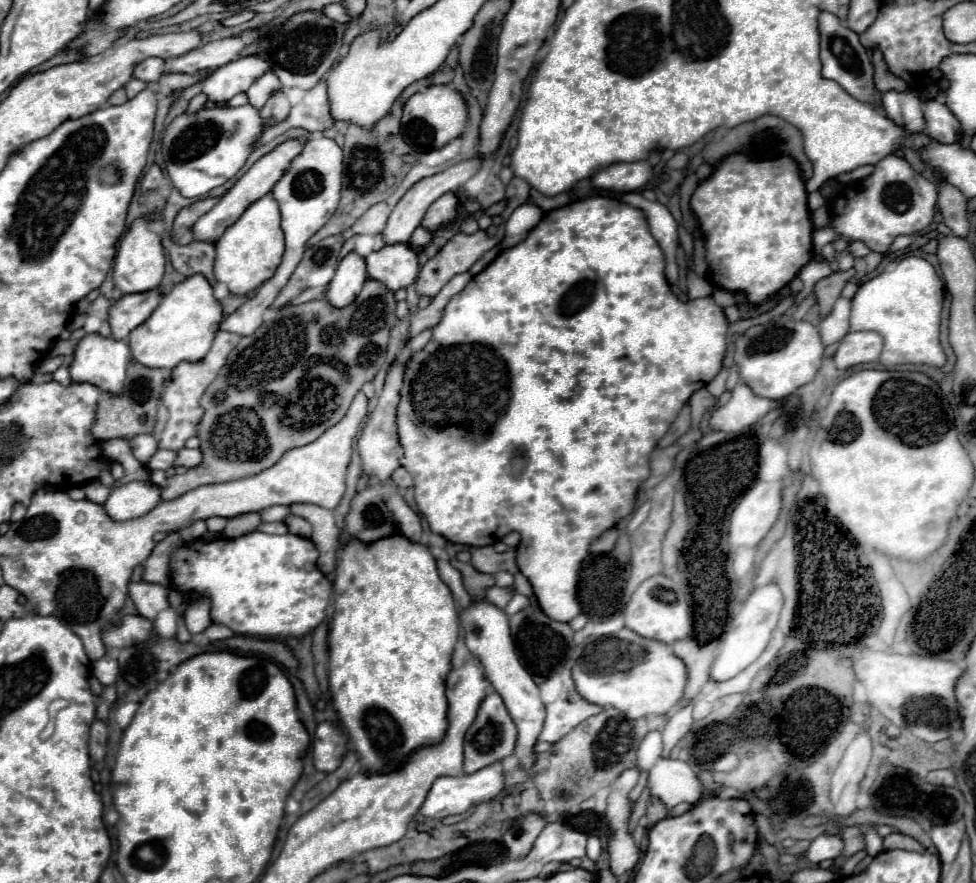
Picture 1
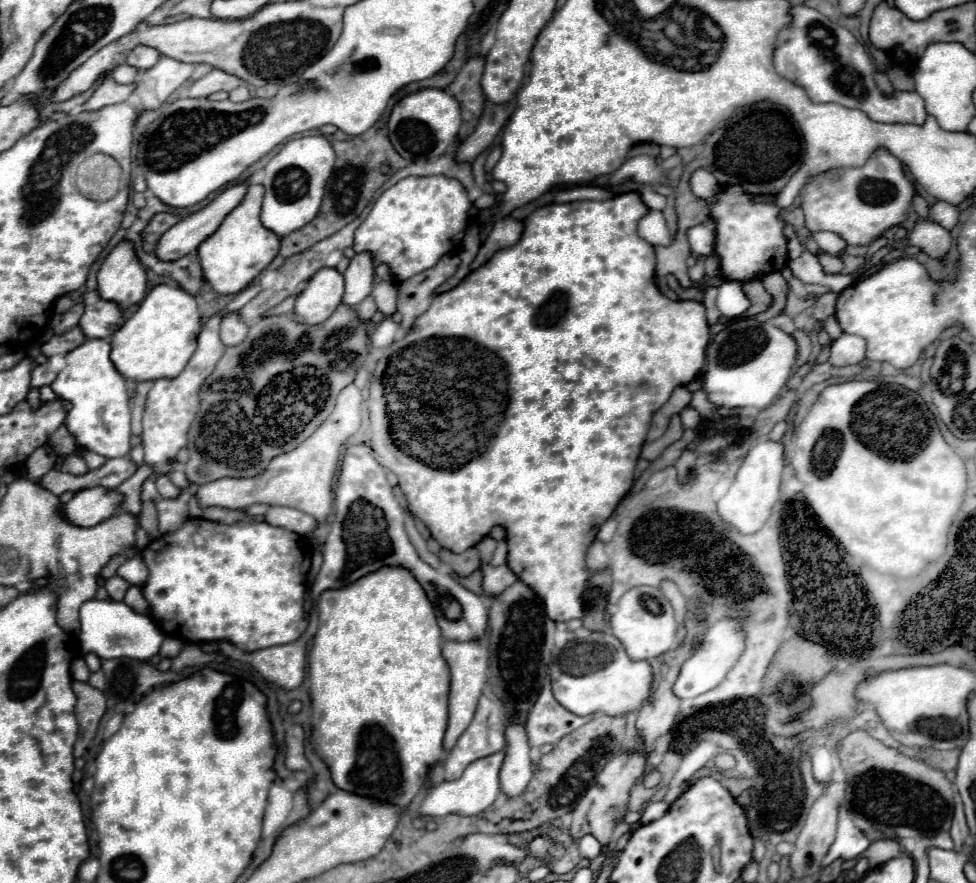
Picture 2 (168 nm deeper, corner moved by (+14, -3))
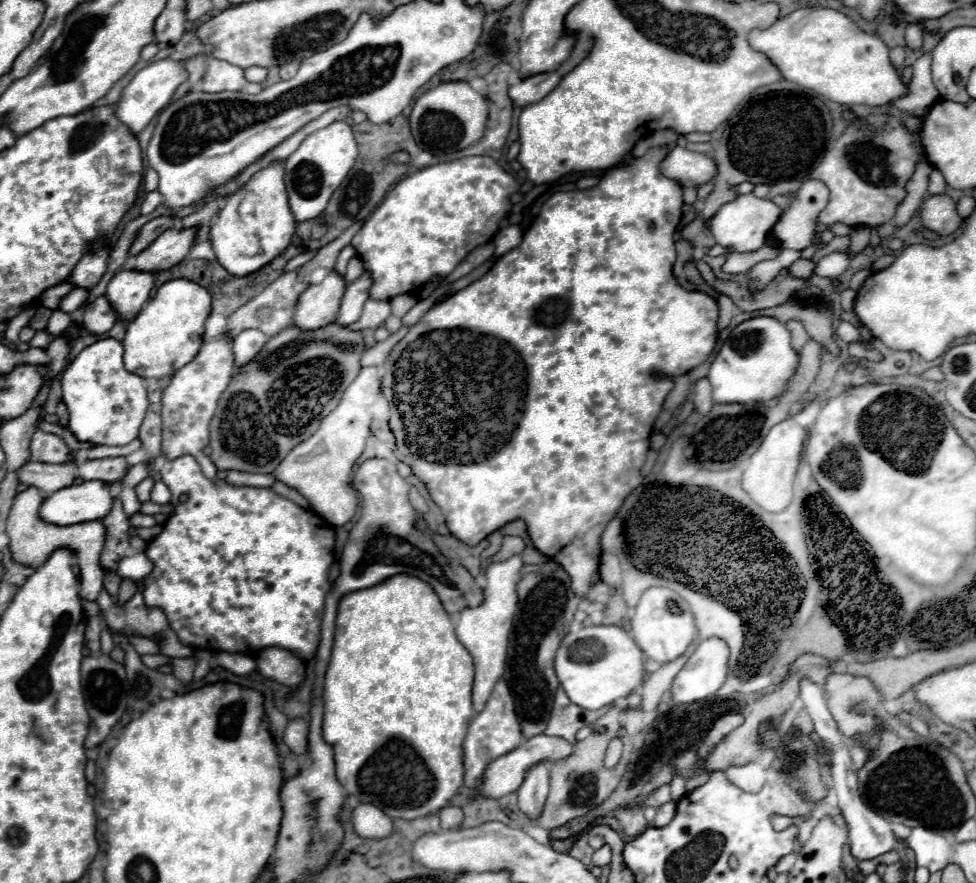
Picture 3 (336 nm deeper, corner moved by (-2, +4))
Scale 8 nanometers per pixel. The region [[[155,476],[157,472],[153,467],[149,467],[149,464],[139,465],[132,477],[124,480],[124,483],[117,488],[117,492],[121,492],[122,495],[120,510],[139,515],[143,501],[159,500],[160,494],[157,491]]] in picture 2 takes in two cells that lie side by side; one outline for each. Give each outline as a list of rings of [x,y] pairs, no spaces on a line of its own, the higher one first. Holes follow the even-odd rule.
[[[143,463],[139,465],[139,468],[132,474],[131,478],[127,478],[124,483],[120,484],[117,492],[121,492],[122,495],[121,511],[139,515],[141,504],[143,504],[143,500],[141,500],[143,482],[153,476],[157,476],[157,472],[153,467],[149,467],[149,464]]]
[[[155,476],[146,479],[146,481],[143,482],[142,489],[141,489],[141,500],[157,501],[159,500],[159,497],[160,497],[160,494],[157,491]]]

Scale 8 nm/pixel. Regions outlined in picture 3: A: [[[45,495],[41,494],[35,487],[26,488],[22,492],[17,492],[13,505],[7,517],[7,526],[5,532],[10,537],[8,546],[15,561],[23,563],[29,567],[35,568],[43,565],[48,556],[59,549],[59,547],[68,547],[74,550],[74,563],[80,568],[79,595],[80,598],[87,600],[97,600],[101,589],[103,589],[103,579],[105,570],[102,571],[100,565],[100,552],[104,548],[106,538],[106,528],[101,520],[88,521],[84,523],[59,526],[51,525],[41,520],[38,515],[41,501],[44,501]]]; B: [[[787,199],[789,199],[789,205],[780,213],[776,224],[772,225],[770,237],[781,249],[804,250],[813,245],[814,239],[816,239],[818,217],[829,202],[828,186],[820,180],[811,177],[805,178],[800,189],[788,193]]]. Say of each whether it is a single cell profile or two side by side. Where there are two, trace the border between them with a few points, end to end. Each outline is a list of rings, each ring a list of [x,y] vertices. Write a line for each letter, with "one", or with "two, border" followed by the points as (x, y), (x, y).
A: one
B: one

